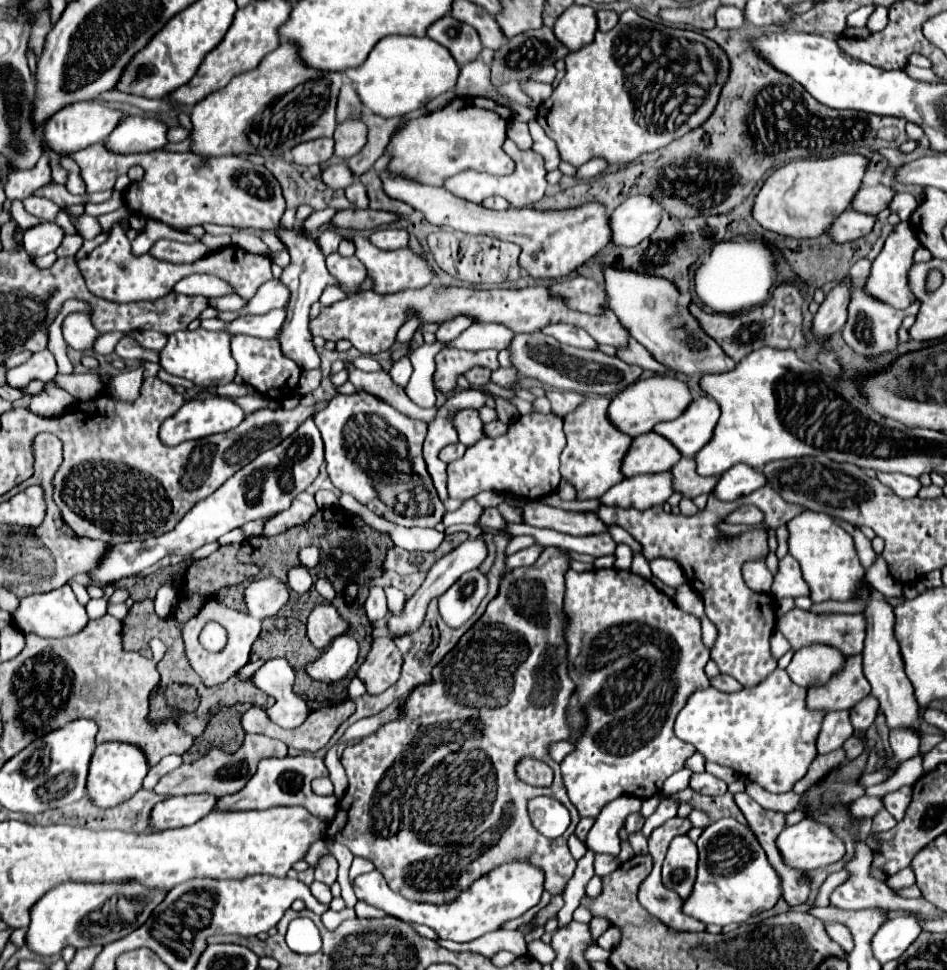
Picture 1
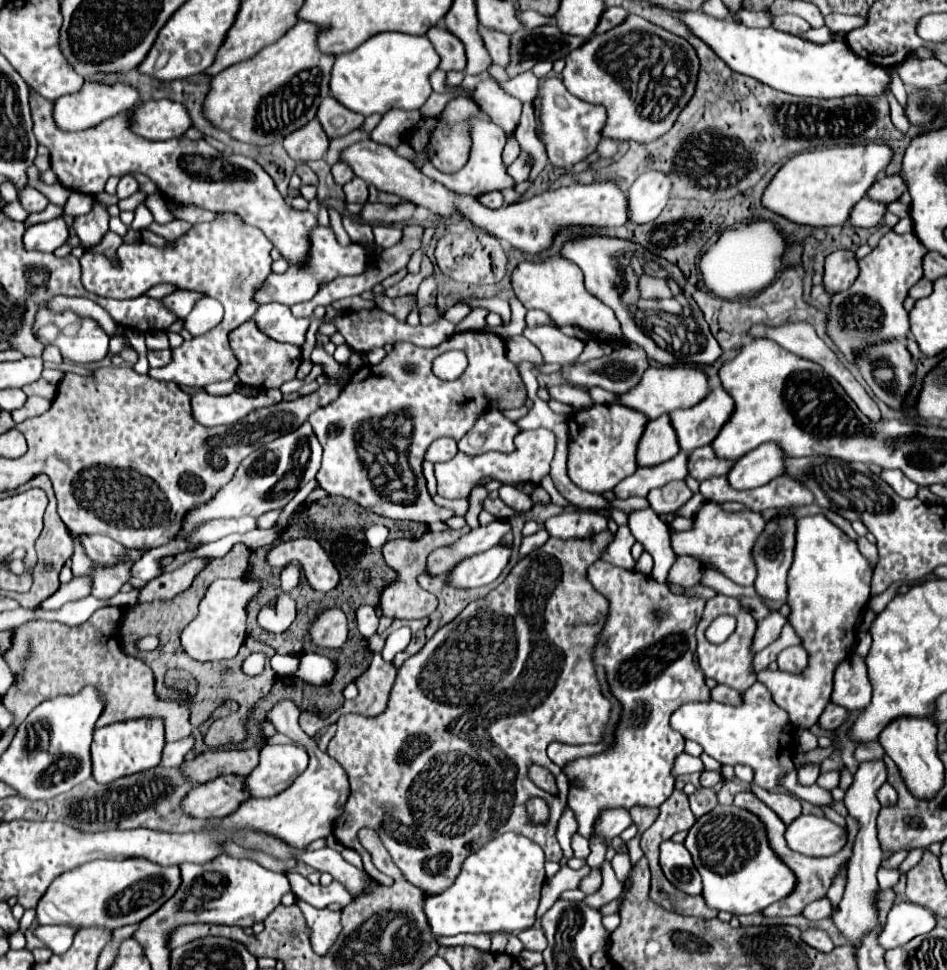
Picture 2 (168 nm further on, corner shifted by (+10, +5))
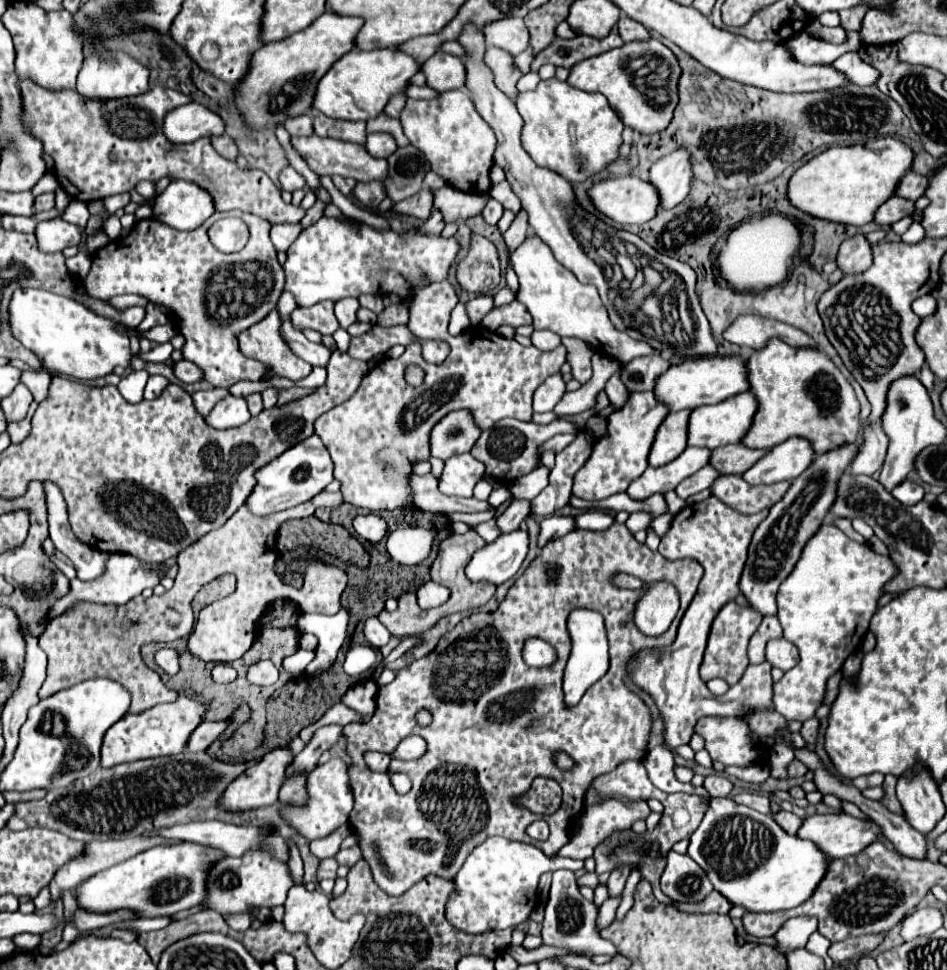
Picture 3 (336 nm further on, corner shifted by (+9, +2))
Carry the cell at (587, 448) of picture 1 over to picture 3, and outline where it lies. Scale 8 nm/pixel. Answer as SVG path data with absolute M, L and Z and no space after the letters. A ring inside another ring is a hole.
M634 392L628 402L608 416L608 430L594 442L590 460L574 476L574 496L582 500L602 500L612 494L624 492L632 480L642 476L648 468L648 452L654 442L654 434L662 420L668 416L668 408L660 404L652 392Z

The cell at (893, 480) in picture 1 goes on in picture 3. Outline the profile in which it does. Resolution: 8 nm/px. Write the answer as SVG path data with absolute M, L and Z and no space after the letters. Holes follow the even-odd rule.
M904 480L904 484L898 484L898 488L892 490L892 496L894 496L898 502L902 502L902 504L912 506L912 504L916 504L916 502L922 500L924 488L922 488L920 484L916 484L916 482Z

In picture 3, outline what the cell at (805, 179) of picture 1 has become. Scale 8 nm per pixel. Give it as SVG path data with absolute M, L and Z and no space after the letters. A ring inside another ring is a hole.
M890 136L868 142L868 144L856 144L856 146L830 146L828 150L820 152L818 156L814 156L810 162L806 162L794 172L788 184L788 200L794 208L802 210L808 216L834 220L838 224L862 226L862 224L872 222L872 216L878 204L882 204L894 194L896 184L908 172L910 164L912 164L912 150L904 142L894 140Z

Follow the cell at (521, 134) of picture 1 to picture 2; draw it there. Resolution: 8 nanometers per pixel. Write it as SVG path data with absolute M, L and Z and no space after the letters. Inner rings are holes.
M507 139L507 145L505 145L505 149L503 149L503 161L505 161L505 167L509 167L517 157L519 157L519 153L521 153L521 147L519 147L519 143L517 143L517 139Z

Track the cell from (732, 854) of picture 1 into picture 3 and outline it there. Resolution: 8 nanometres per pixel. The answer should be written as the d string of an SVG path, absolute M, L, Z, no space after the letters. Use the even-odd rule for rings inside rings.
M712 798L702 824L690 836L688 856L706 872L714 890L726 896L732 906L744 906L748 912L778 912L800 906L812 896L826 872L826 854L822 854L810 840L786 834L772 816L736 804L732 798Z

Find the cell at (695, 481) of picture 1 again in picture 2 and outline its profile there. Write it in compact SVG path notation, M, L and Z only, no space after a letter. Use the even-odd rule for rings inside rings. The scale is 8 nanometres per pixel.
M701 447L701 449L695 449L689 457L689 475L695 477L697 481L705 481L717 475L727 475L733 465L735 461L719 459L713 447Z

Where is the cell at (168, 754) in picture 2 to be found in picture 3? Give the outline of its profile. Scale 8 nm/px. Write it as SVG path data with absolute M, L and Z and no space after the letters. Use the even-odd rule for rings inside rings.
M230 720L224 722L202 722L192 734L190 740L186 742L186 752L202 752L206 750L226 728L228 728Z

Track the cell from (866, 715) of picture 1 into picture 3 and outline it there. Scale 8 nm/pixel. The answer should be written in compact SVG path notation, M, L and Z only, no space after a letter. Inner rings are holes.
M810 718L810 720L806 720L806 722L802 724L802 736L804 736L804 740L808 742L808 746L810 746L810 748L814 748L814 744L816 744L818 728L820 728L818 718Z

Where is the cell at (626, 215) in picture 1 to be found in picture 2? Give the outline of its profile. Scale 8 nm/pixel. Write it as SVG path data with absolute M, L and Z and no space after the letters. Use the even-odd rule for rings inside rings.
M663 171L643 173L627 191L629 197L629 221L649 223L667 205L671 195L671 177Z

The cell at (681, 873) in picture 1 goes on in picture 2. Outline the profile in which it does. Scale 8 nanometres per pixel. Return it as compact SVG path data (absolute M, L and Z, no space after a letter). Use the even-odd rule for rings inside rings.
M665 841L661 843L661 867L665 877L679 889L689 895L699 895L703 891L701 875L695 869L689 851L683 843Z

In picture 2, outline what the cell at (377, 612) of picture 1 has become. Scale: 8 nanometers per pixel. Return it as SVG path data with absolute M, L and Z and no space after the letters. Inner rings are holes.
M361 605L357 609L357 625L359 625L359 633L369 639L371 635L377 633L377 627L379 627L379 617L375 613L375 607L369 607L369 605Z

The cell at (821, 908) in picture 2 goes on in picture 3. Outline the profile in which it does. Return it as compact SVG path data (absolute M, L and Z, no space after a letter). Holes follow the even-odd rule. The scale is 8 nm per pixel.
M796 916L790 918L778 932L776 932L776 940L778 940L778 948L782 952L806 946L808 938L812 932L818 930L818 920L814 920L814 916Z

